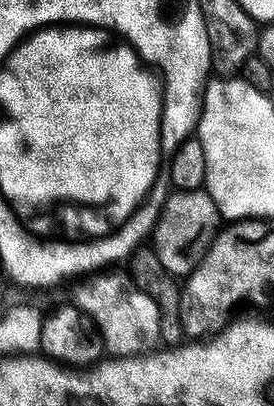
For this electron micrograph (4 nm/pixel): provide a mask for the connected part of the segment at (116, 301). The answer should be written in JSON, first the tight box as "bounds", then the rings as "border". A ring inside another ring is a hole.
{"bounds":[72,271,161,357],"border":[[[97,271],[86,276],[73,289],[72,304],[82,309],[101,332],[106,350],[113,357],[139,357],[158,348],[161,341],[161,316],[151,295],[147,295],[128,272]]]}

